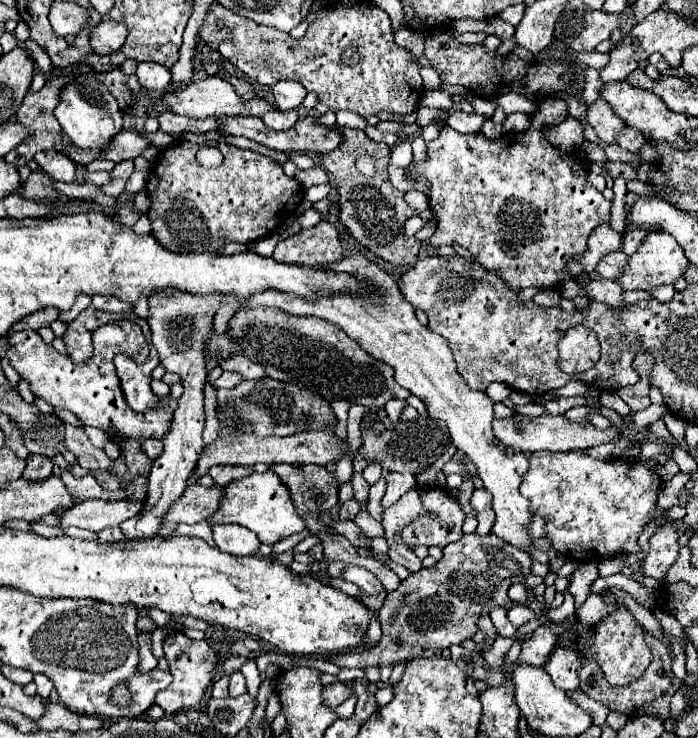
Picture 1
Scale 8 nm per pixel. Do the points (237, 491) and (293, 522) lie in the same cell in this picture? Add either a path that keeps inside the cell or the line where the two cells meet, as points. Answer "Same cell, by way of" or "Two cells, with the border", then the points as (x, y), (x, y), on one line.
Same cell, by way of (264, 500), (274, 504)

